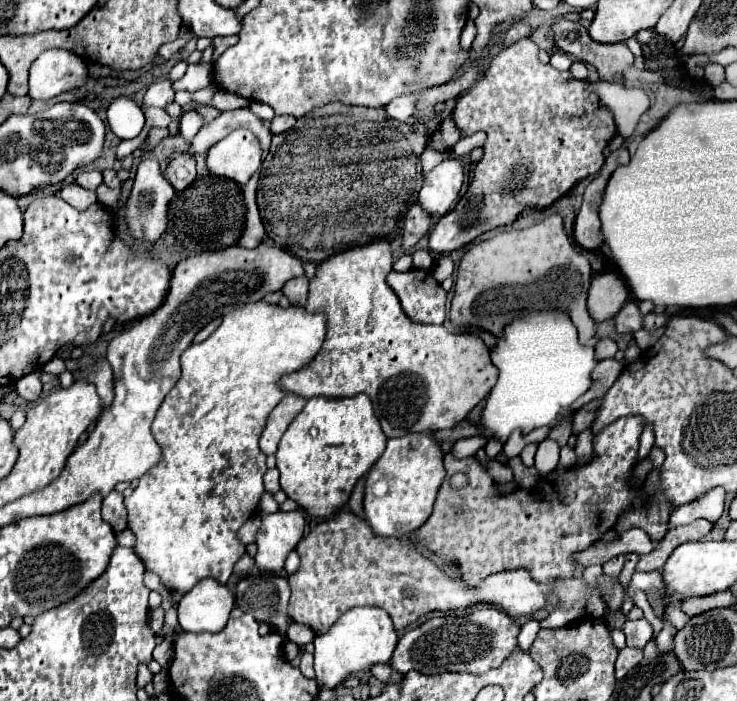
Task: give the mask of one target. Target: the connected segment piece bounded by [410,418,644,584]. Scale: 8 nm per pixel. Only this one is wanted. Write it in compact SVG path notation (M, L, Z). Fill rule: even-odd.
M620 418L606 426L606 430L594 438L594 458L588 464L566 470L556 468L540 480L538 492L544 492L544 500L532 498L532 494L522 488L506 496L496 494L494 480L474 456L456 460L446 454L446 478L438 490L434 510L426 524L418 532L412 532L410 538L422 542L444 560L456 562L460 574L470 584L482 576L514 568L530 570L538 582L570 578L574 574L572 554L592 546L616 524L624 510L642 504L642 492L628 484L636 466L642 428L642 418ZM454 472L468 474L470 482L466 488L450 488L448 480Z

